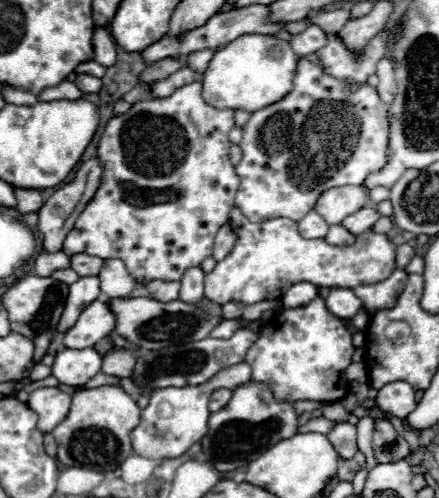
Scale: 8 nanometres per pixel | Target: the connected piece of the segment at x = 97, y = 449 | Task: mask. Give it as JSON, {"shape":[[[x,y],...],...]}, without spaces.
{"shape":[[[104,385],[96,389],[80,389],[72,395],[70,413],[52,431],[58,445],[56,459],[60,459],[66,467],[86,467],[100,473],[114,471],[128,455],[132,455],[130,431],[138,425],[138,421],[140,407],[120,387]]]}

